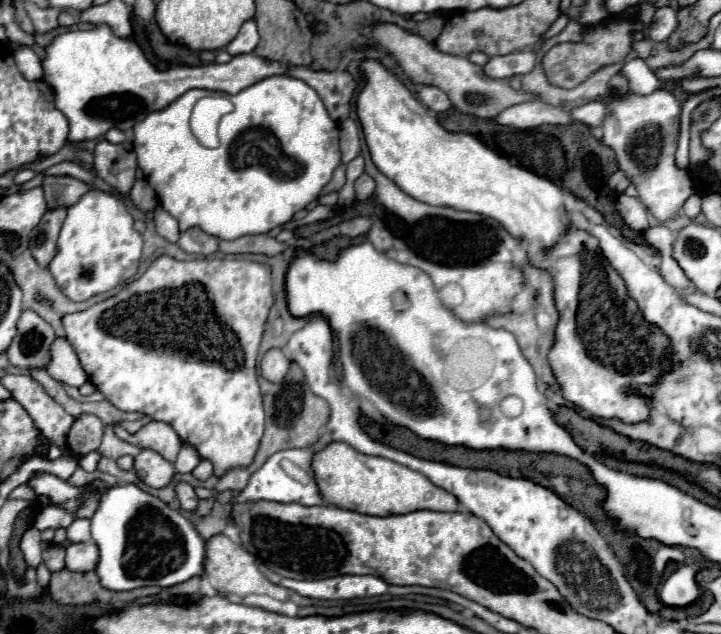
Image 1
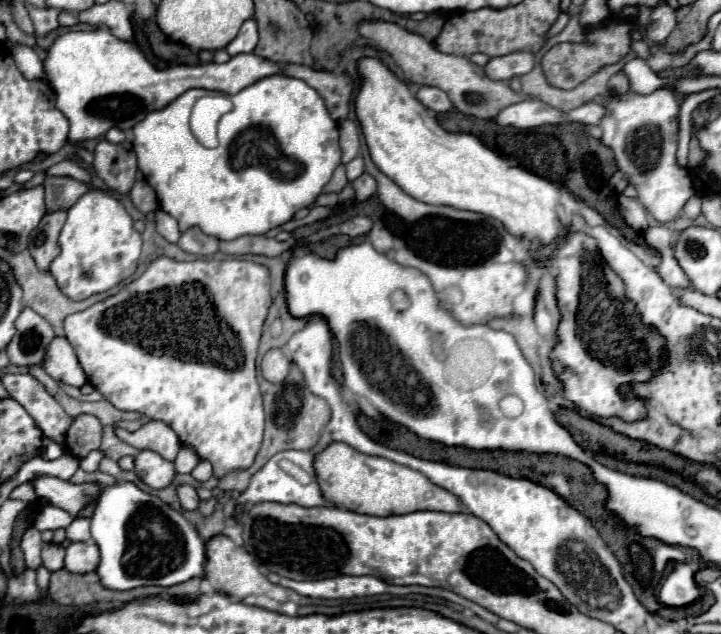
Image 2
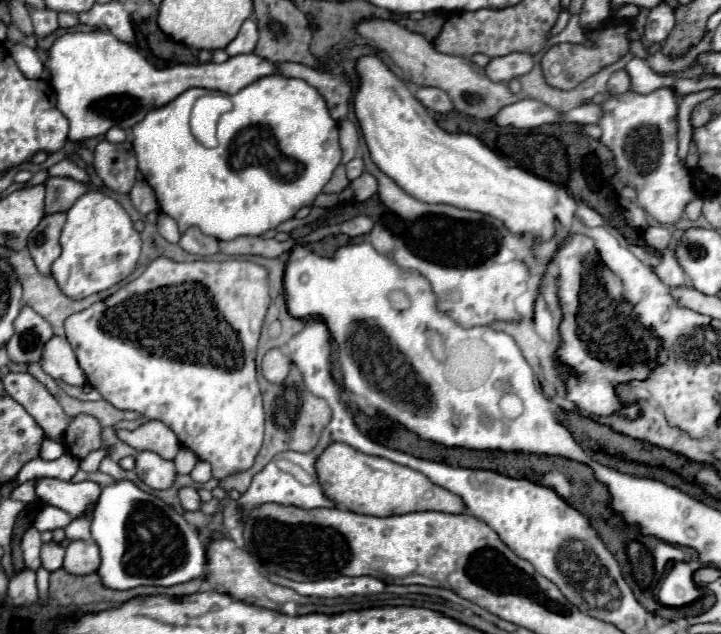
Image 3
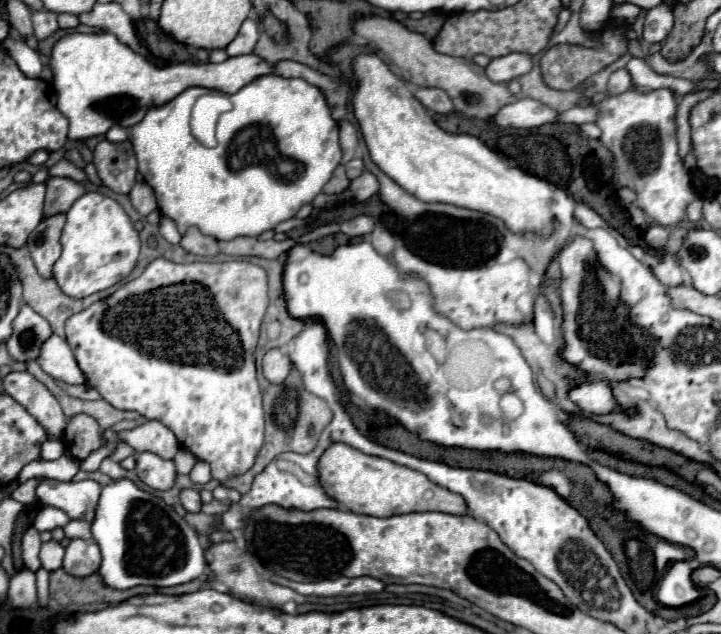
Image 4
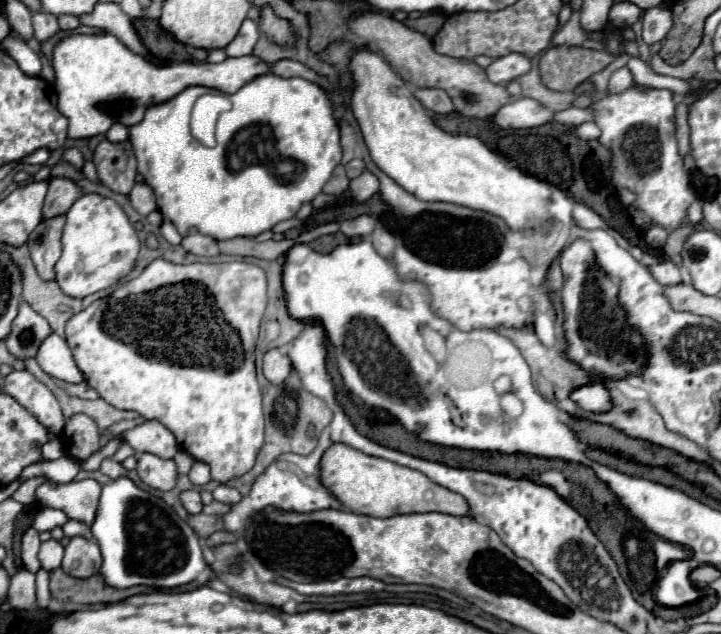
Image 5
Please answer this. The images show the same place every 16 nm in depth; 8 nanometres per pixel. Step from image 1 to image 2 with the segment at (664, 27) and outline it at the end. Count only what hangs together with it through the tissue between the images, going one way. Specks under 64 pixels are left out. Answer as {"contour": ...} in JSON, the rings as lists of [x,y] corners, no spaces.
{"contour":[[[658,6],[652,12],[652,20],[646,26],[646,38],[652,42],[664,42],[676,26],[676,12],[670,6]]]}

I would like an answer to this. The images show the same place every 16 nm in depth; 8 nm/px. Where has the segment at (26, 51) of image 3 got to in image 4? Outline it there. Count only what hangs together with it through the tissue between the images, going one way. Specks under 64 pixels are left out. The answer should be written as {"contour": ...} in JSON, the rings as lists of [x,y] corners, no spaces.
{"contour":[[[4,40],[2,46],[16,60],[16,64],[24,72],[24,76],[28,76],[28,78],[40,78],[42,60],[40,60],[40,56],[32,48],[28,48],[24,42],[18,42],[18,40]]]}

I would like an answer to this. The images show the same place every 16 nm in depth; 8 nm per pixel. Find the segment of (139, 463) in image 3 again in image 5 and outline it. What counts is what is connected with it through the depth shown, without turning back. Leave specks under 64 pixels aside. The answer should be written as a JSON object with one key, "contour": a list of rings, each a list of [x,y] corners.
{"contour":[[[150,452],[138,454],[136,472],[144,484],[148,484],[150,488],[156,488],[156,490],[174,488],[176,478],[178,478],[174,460],[164,460],[164,458],[150,454]]]}

